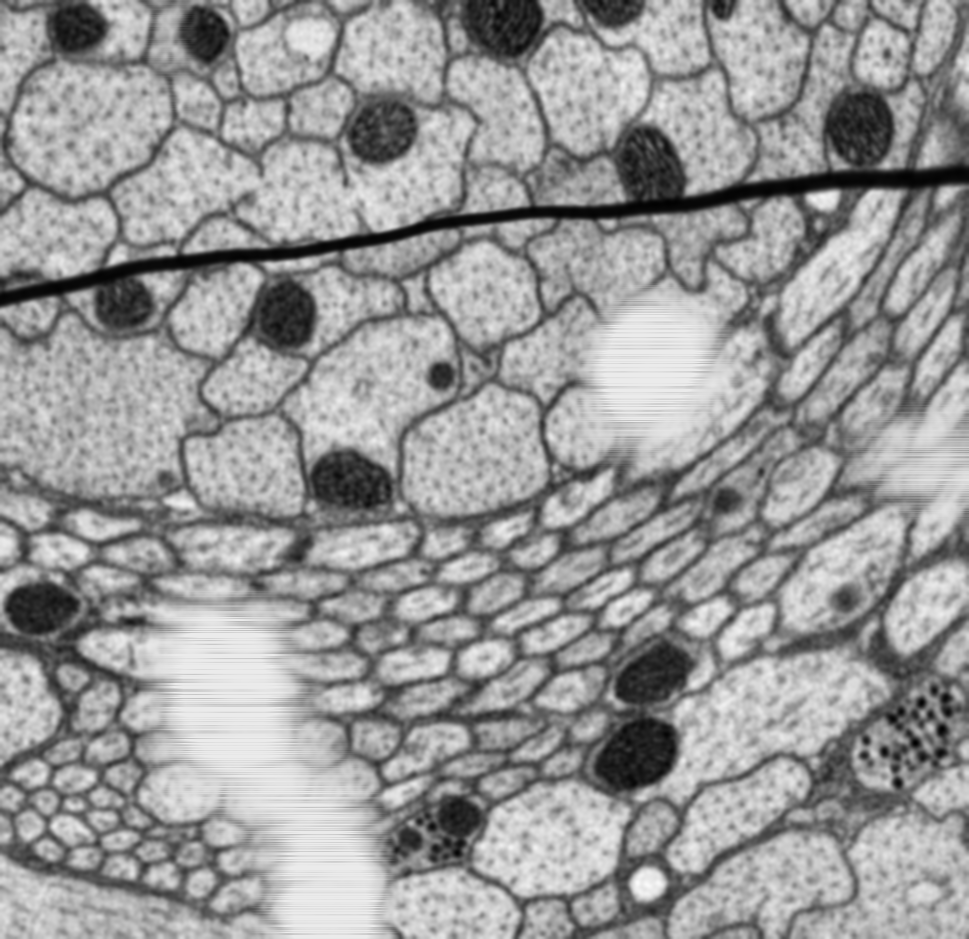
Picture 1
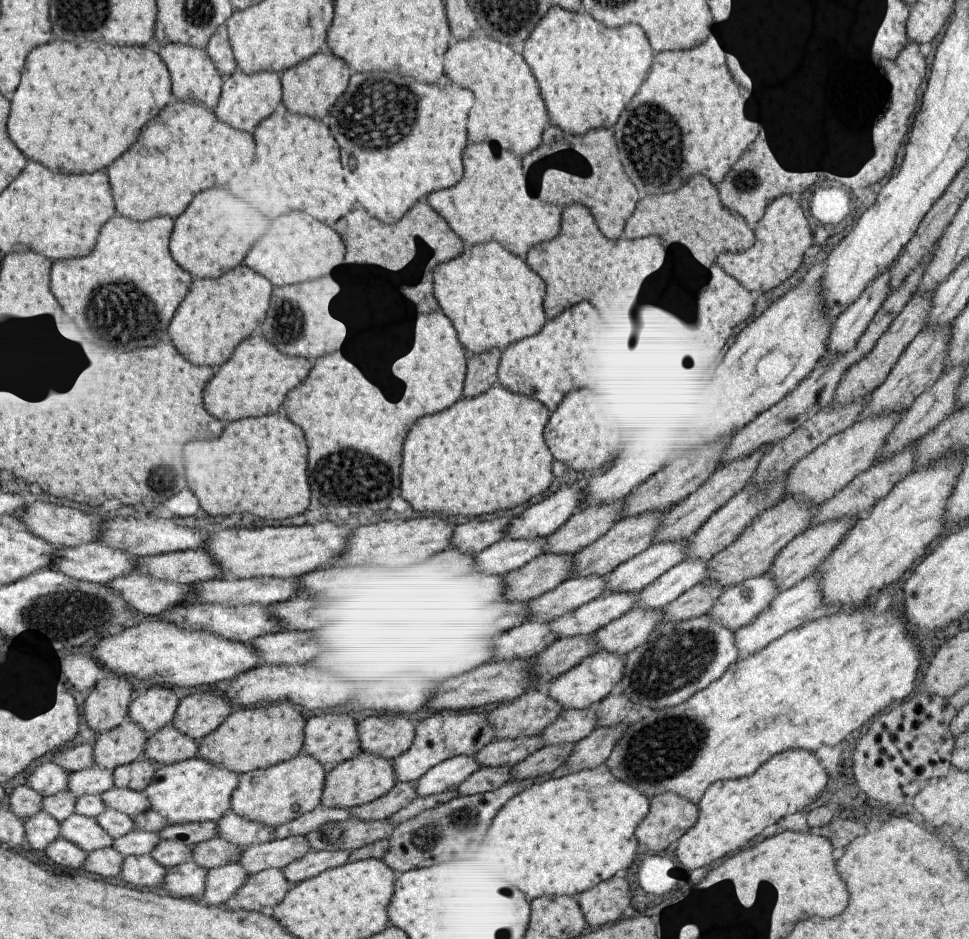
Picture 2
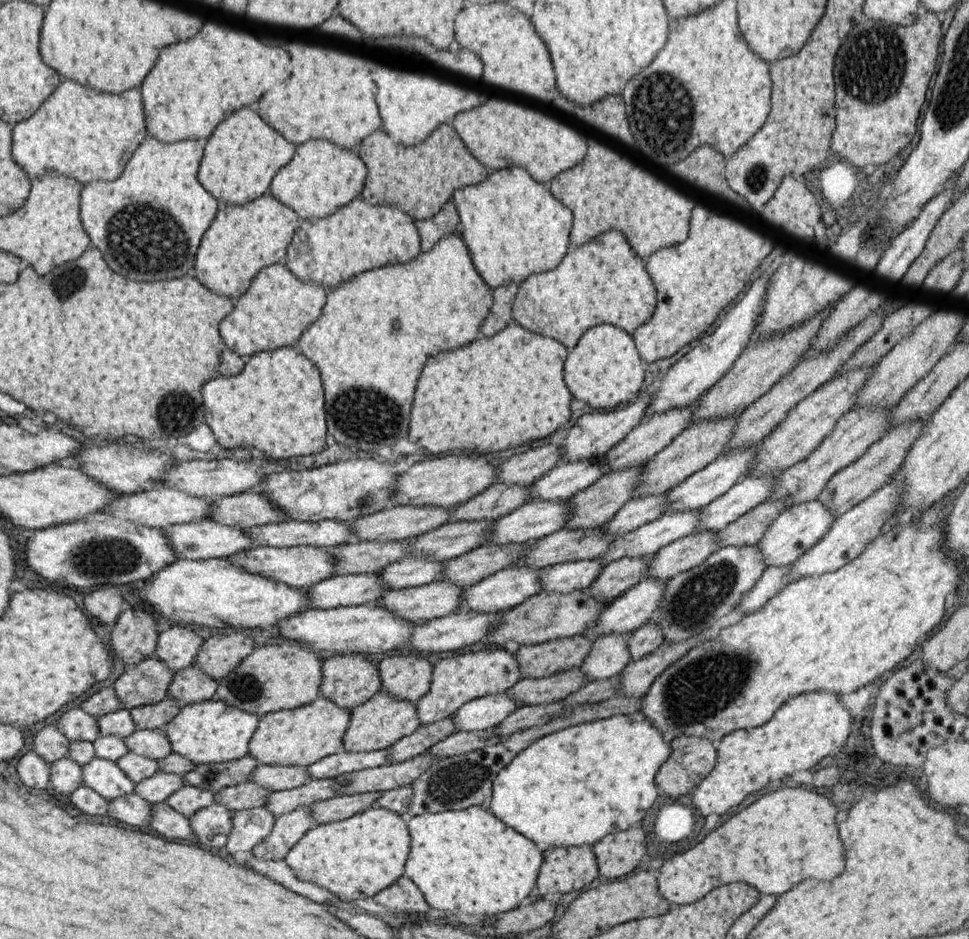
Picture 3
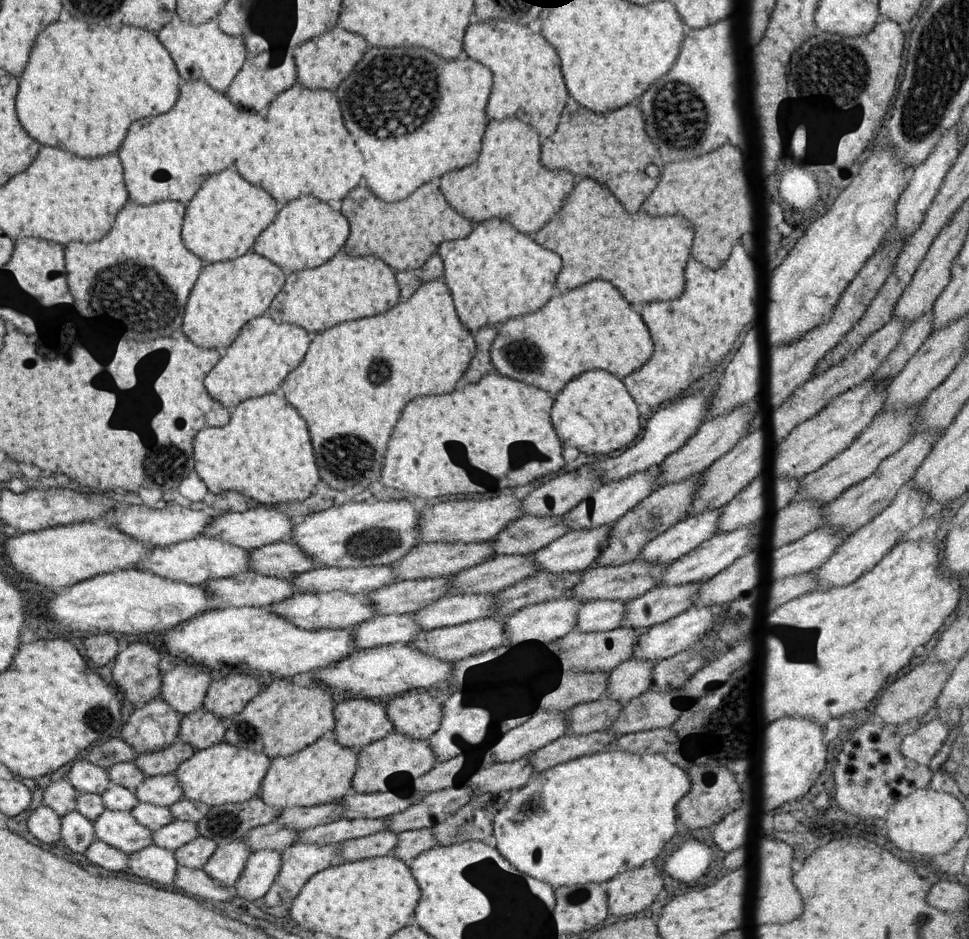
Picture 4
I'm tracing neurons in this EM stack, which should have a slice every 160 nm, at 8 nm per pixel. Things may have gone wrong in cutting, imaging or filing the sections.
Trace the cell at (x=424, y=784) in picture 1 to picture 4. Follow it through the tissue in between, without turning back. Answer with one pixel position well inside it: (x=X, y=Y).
(x=544, y=727)

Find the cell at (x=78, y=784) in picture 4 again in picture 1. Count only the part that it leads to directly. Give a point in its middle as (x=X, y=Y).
(x=34, y=773)

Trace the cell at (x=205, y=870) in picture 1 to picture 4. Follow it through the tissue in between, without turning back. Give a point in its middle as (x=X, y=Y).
(x=262, y=868)

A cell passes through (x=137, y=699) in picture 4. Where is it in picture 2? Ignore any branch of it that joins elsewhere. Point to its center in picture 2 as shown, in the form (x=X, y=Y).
(x=106, y=705)

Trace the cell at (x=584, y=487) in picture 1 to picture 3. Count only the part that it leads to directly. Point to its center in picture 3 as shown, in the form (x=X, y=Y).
(x=693, y=374)

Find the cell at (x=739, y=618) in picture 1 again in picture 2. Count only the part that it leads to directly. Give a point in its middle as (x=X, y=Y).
(x=790, y=609)

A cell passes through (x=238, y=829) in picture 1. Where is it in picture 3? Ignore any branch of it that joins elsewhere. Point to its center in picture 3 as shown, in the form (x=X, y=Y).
(x=272, y=778)

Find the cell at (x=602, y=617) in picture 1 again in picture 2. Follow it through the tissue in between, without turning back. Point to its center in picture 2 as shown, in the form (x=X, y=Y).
(x=678, y=579)

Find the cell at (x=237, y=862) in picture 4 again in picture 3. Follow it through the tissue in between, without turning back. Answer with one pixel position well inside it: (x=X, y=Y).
(x=210, y=825)

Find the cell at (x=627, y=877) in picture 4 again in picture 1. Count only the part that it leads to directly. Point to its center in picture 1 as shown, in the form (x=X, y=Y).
(x=599, y=906)

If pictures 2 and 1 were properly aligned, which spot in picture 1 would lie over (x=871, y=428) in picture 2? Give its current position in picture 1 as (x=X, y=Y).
(x=870, y=419)

